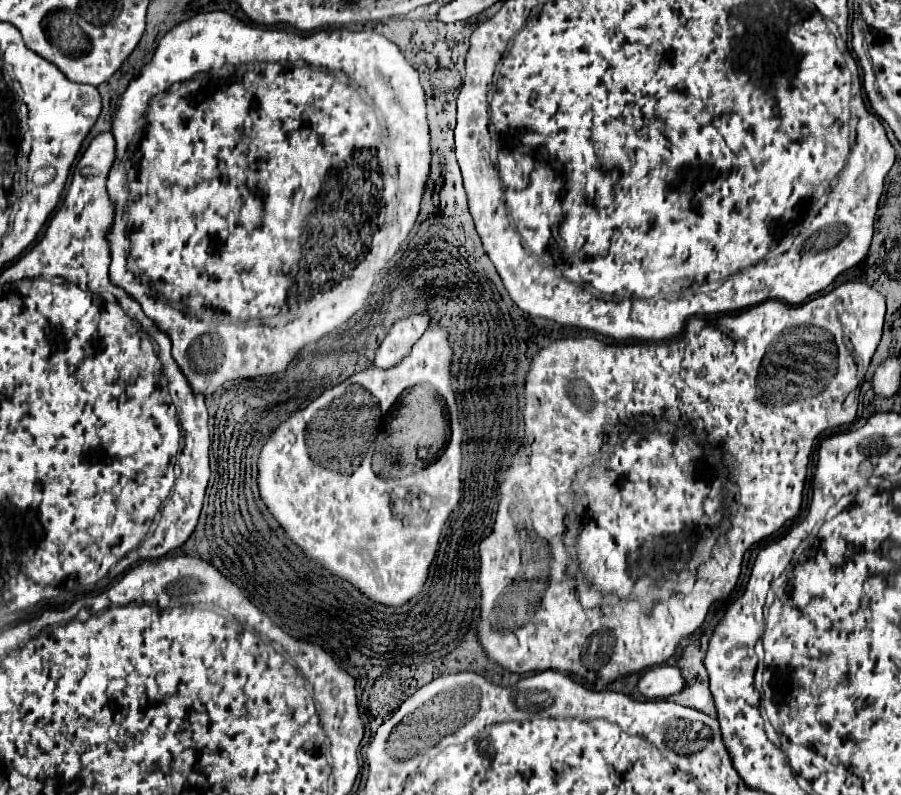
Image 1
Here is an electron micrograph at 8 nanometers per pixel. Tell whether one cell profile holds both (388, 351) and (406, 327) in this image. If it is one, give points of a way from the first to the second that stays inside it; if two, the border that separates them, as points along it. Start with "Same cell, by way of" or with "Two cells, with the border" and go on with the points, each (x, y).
Same cell, by way of (402, 339)

